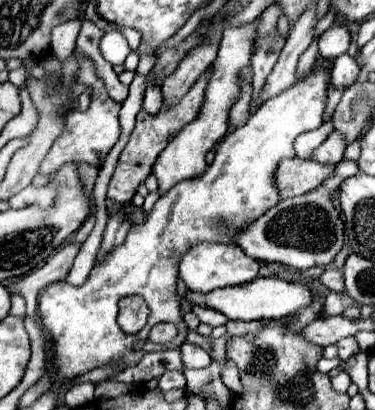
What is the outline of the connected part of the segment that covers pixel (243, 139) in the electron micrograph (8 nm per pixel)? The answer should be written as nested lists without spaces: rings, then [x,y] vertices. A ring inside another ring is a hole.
[[[317,68],[317,72],[297,80],[289,92],[281,92],[281,96],[275,96],[273,100],[267,100],[251,118],[241,126],[229,132],[215,148],[215,160],[207,166],[207,170],[201,176],[195,176],[191,180],[183,180],[177,186],[173,186],[165,196],[161,196],[153,210],[147,214],[147,218],[141,224],[131,226],[125,242],[103,260],[93,266],[91,274],[87,276],[83,286],[71,286],[69,282],[61,280],[55,284],[49,284],[41,298],[39,298],[39,318],[43,326],[47,328],[51,342],[53,342],[53,370],[63,378],[71,380],[77,378],[93,368],[111,364],[111,362],[121,362],[125,368],[135,366],[145,352],[155,352],[155,350],[169,350],[169,348],[179,348],[185,338],[187,338],[187,324],[183,322],[181,316],[181,302],[177,296],[177,260],[181,252],[185,252],[189,246],[197,242],[231,242],[233,234],[263,216],[269,208],[273,208],[281,198],[279,190],[275,186],[275,172],[281,160],[293,158],[293,142],[299,134],[315,130],[323,124],[323,110],[325,110],[325,100],[327,100],[327,86],[329,86],[329,68]],[[139,294],[147,300],[151,308],[151,316],[145,324],[145,328],[137,334],[127,334],[119,328],[117,324],[117,302],[122,298]],[[159,322],[173,322],[179,328],[179,334],[173,342],[161,346],[149,342],[149,330],[159,324]]]

